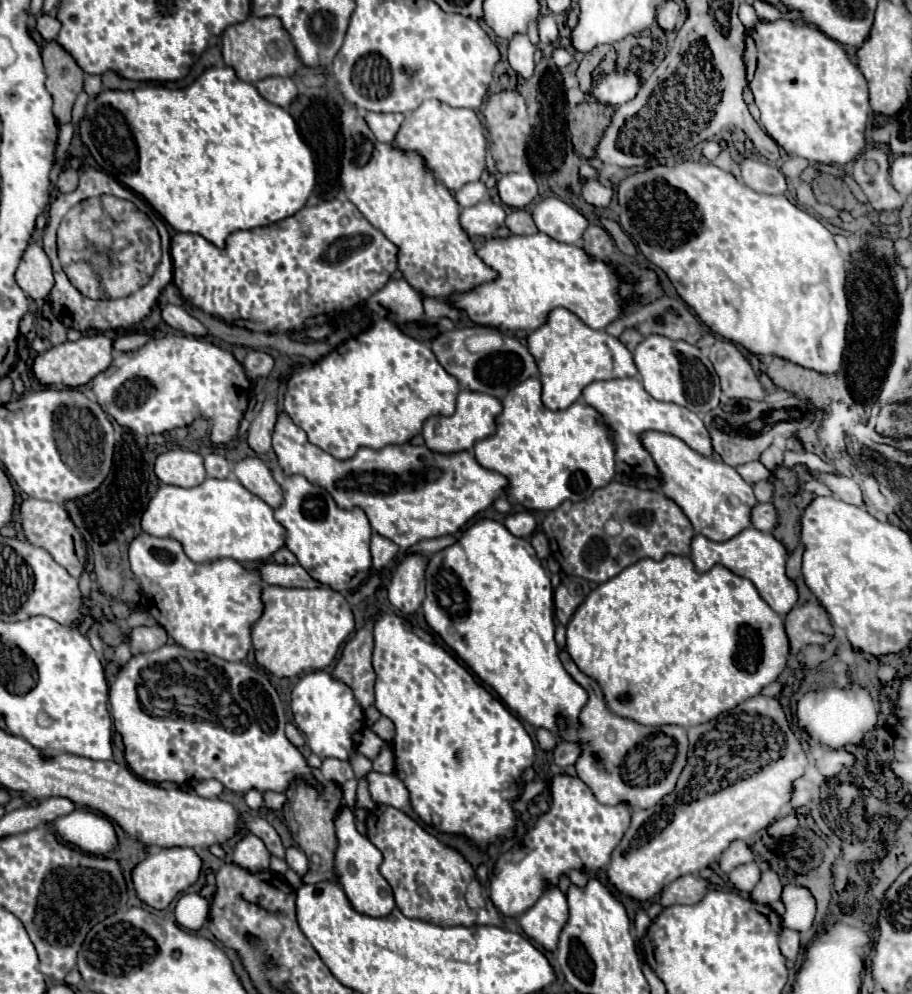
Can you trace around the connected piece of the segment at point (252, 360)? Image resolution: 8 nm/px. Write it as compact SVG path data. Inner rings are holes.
M250 350L248 356L244 358L242 366L246 368L248 376L260 378L260 376L270 374L270 370L274 368L274 358L268 352L262 352L262 350Z

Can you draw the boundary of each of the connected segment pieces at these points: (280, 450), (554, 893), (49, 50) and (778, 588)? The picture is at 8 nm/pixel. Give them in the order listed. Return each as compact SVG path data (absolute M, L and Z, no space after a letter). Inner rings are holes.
M282 412L278 414L278 424L274 428L272 448L278 456L278 464L282 466L282 470L286 474L302 474L310 482L326 488L334 496L334 500L340 508L350 510L352 506L360 506L366 512L372 530L376 530L380 536L398 544L398 554L388 568L394 566L400 557L403 558L406 550L412 548L414 544L428 540L428 538L440 538L446 534L460 532L462 528L466 528L466 524L476 514L490 508L508 488L508 480L498 472L482 468L476 462L474 452L470 452L470 450L440 454L440 452L432 452L428 446L402 444L402 446L382 448L378 452L374 452L370 448L360 448L356 452L356 456L350 460L342 460L342 462L334 460L330 454L326 454L318 446L310 444L306 440L306 434L298 426L294 426L292 420Z
M546 886L538 902L526 910L526 920L520 926L546 950L554 950L558 932L562 930L562 924L566 924L566 912L568 904L564 892L560 892L558 886Z
M48 42L42 50L44 70L46 70L46 88L52 94L54 118L58 124L68 124L72 120L72 106L76 96L82 92L84 72L78 68L72 56L66 56L56 42Z
M746 528L746 532L740 532L728 542L712 542L706 536L696 534L692 544L692 562L698 572L706 572L714 564L726 566L734 574L748 578L756 586L760 596L766 600L766 604L778 614L788 614L798 604L796 582L786 574L786 560L788 548L770 532L760 532L756 528Z

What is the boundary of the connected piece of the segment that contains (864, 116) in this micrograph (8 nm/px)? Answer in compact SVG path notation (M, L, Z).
M786 20L758 22L746 32L746 76L760 110L762 128L792 156L806 158L814 164L848 164L866 146L866 124L870 116L868 82L854 66L844 48L832 42L818 28L794 28Z

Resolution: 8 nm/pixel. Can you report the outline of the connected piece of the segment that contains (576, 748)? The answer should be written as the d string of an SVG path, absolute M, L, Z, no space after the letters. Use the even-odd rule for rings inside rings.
M562 740L556 750L554 750L554 762L558 766L570 766L576 764L576 760L580 758L580 744L578 742L570 742L570 740Z

